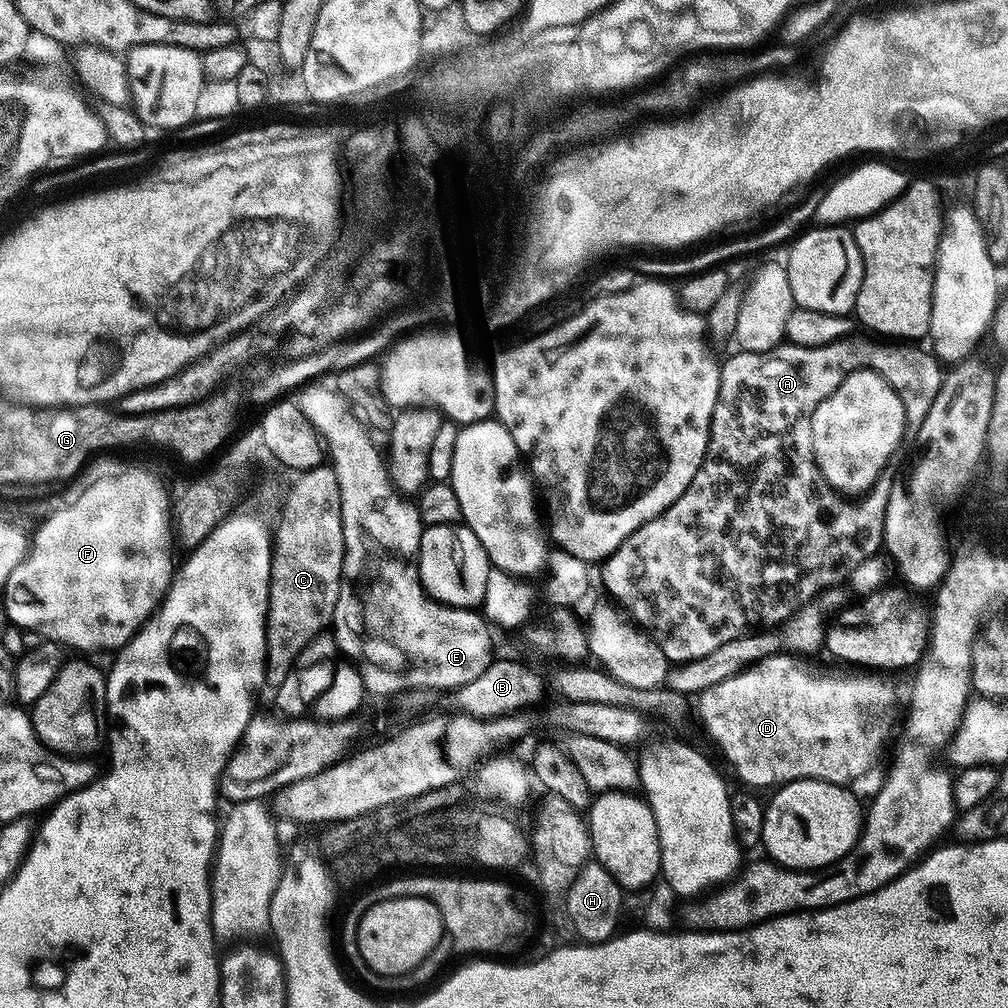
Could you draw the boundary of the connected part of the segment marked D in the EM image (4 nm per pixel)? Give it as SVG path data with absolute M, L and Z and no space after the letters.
M779 654L768 656L764 660L757 661L756 664L749 665L743 671L737 673L736 676L728 677L725 681L718 682L717 685L710 686L709 689L699 693L700 700L700 720L704 723L704 728L708 731L708 736L714 743L720 747L722 755L728 759L730 767L736 771L741 782L749 789L768 788L775 789L782 784L789 784L792 780L821 780L822 782L830 782L831 784L851 785L851 780L856 780L859 776L864 776L872 768L872 763L876 760L876 755L880 752L880 728L876 723L880 720L880 711L888 708L892 704L892 688L884 680L876 674L866 674L870 676L848 676L842 678L840 676L815 676L812 672L800 668L800 664L795 655Z

